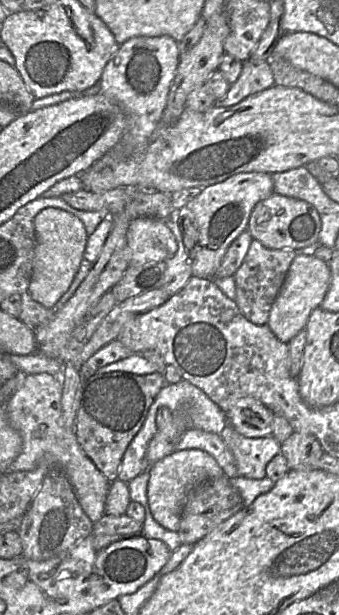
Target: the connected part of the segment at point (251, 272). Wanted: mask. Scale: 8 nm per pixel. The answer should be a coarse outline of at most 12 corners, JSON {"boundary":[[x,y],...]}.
{"boundary":[[252,239],[233,276],[234,302],[267,325],[295,257]]}

